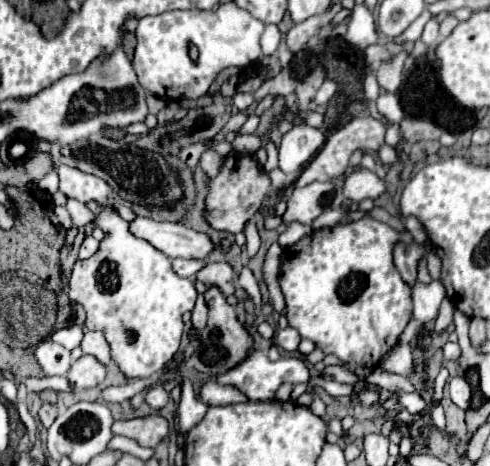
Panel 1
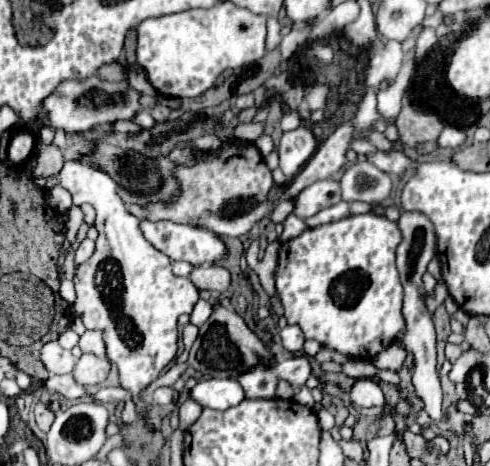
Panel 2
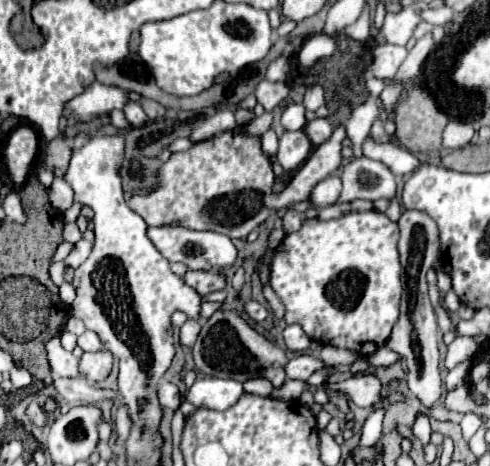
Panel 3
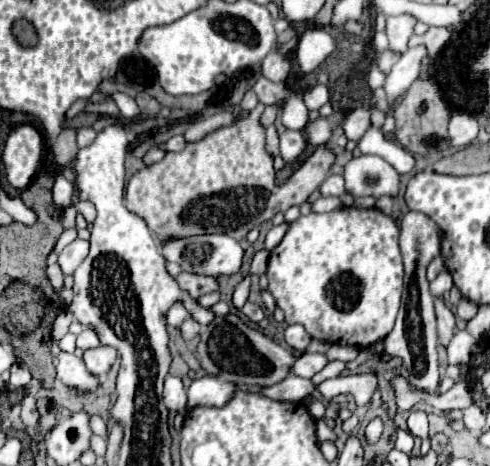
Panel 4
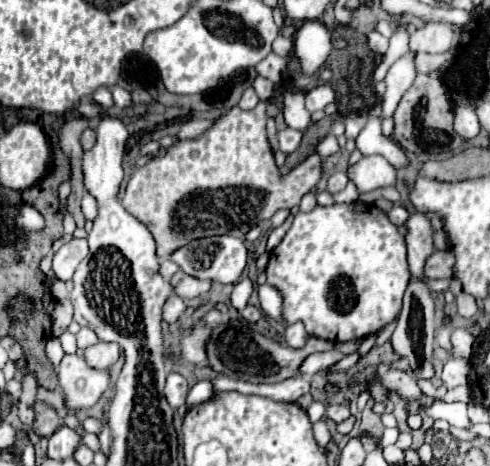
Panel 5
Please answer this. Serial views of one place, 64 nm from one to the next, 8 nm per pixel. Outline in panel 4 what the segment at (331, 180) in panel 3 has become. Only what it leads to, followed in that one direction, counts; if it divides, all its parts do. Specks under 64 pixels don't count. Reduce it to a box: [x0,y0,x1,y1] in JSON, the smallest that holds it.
[320,174,344,196]

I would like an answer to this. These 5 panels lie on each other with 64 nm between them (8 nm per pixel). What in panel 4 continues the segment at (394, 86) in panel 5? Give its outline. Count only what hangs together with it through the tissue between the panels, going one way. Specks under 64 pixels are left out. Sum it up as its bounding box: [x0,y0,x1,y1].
[386,46,426,112]

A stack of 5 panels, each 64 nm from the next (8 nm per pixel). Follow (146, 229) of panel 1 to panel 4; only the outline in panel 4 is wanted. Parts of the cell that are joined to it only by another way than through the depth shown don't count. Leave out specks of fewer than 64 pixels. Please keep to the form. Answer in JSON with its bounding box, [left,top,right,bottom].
[162,234,244,278]

